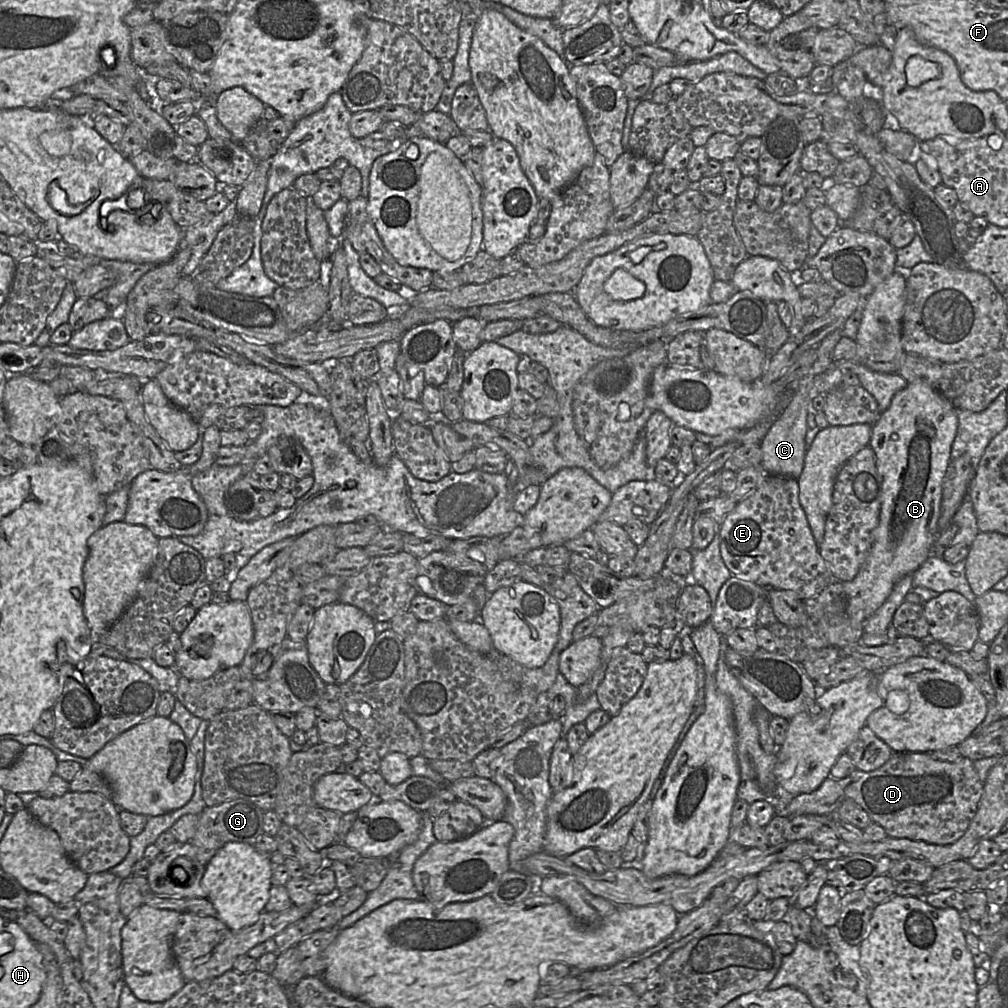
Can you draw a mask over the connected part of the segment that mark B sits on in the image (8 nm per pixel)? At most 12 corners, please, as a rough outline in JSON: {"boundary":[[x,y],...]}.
{"boundary":[[915,381],[872,426],[879,524],[853,580],[866,621],[933,553],[958,426]]}

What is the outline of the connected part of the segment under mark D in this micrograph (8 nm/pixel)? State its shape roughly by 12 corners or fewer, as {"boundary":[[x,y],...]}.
{"boundary":[[894,753],[828,777],[786,816],[856,802],[890,838],[960,839],[982,796],[973,761]]}

